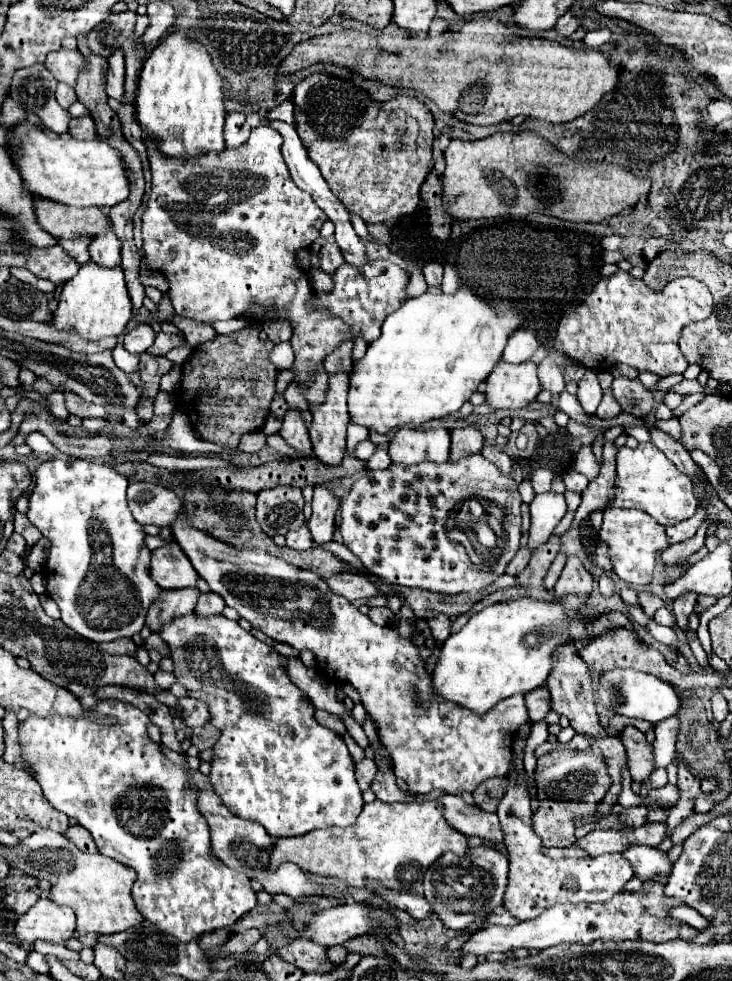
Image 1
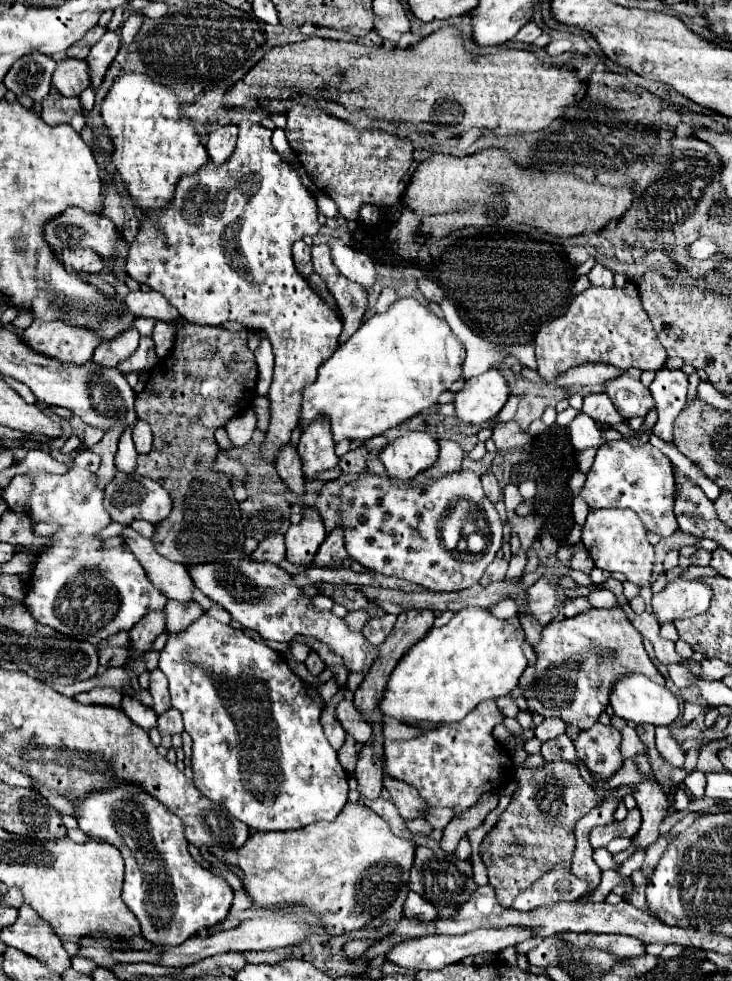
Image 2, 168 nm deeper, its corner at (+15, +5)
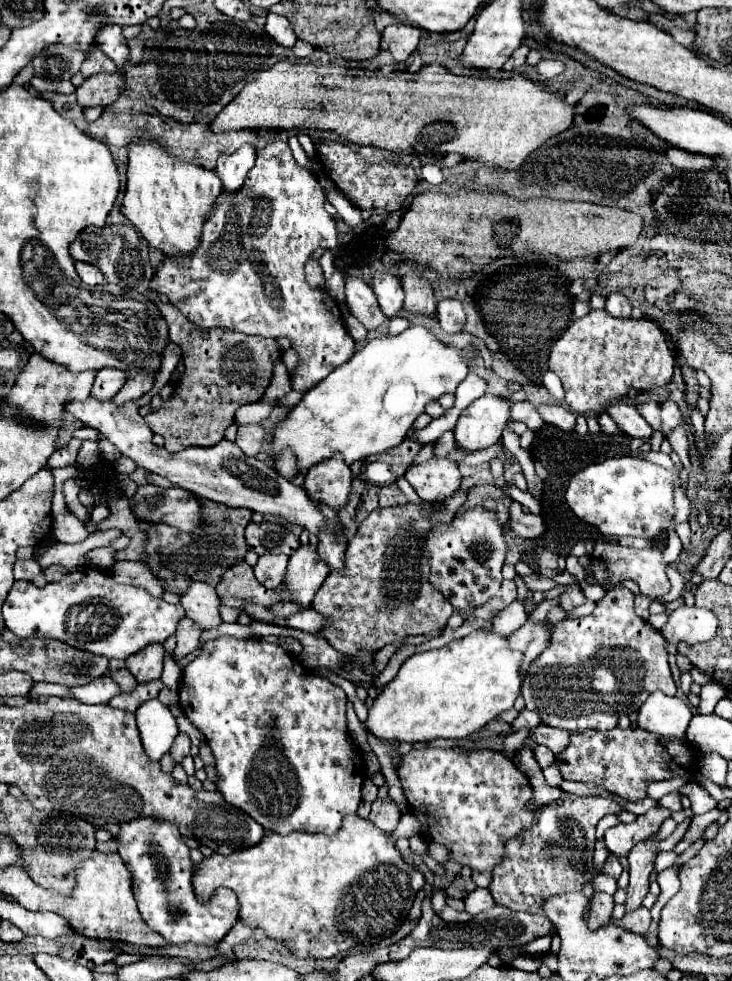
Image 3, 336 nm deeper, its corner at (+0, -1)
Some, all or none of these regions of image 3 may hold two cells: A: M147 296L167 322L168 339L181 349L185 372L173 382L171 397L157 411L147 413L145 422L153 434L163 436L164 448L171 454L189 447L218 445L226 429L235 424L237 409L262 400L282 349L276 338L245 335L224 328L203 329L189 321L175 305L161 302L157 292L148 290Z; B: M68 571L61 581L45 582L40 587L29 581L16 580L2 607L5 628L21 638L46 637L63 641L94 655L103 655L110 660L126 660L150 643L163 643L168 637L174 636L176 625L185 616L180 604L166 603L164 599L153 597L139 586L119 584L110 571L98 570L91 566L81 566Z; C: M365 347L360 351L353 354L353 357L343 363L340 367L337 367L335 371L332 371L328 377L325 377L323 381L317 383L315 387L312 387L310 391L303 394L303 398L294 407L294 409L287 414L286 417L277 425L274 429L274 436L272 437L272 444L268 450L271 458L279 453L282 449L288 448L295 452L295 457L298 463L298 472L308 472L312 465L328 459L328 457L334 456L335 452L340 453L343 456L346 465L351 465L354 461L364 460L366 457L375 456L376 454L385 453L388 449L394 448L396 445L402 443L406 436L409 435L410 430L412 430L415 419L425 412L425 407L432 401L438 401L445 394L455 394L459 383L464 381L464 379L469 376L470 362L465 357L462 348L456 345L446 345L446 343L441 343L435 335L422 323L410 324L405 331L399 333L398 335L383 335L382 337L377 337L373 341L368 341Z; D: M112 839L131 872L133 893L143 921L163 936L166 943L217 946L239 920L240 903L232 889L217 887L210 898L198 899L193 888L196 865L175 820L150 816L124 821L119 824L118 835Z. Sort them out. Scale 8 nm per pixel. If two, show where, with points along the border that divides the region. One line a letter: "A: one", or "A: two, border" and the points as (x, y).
A: one
B: one
C: one
D: one

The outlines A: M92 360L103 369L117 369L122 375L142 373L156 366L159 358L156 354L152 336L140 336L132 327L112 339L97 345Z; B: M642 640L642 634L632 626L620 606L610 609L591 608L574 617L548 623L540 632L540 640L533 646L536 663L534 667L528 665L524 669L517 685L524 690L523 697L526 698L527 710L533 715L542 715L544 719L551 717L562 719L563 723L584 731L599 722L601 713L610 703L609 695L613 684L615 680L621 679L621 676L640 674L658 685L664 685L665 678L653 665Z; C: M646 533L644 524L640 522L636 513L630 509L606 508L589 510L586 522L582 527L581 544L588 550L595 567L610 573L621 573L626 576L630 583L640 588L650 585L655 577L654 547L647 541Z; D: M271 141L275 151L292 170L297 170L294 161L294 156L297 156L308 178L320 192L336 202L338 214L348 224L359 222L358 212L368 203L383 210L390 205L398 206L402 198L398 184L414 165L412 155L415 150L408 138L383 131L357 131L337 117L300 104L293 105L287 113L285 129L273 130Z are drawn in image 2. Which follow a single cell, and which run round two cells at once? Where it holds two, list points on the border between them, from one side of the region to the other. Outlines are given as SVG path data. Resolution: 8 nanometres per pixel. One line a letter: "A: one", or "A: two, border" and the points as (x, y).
A: two, border (140, 336), (133, 352), (115, 368)
B: one
C: one
D: two, border (285, 129), (285, 137), (289, 147), (295, 154)

